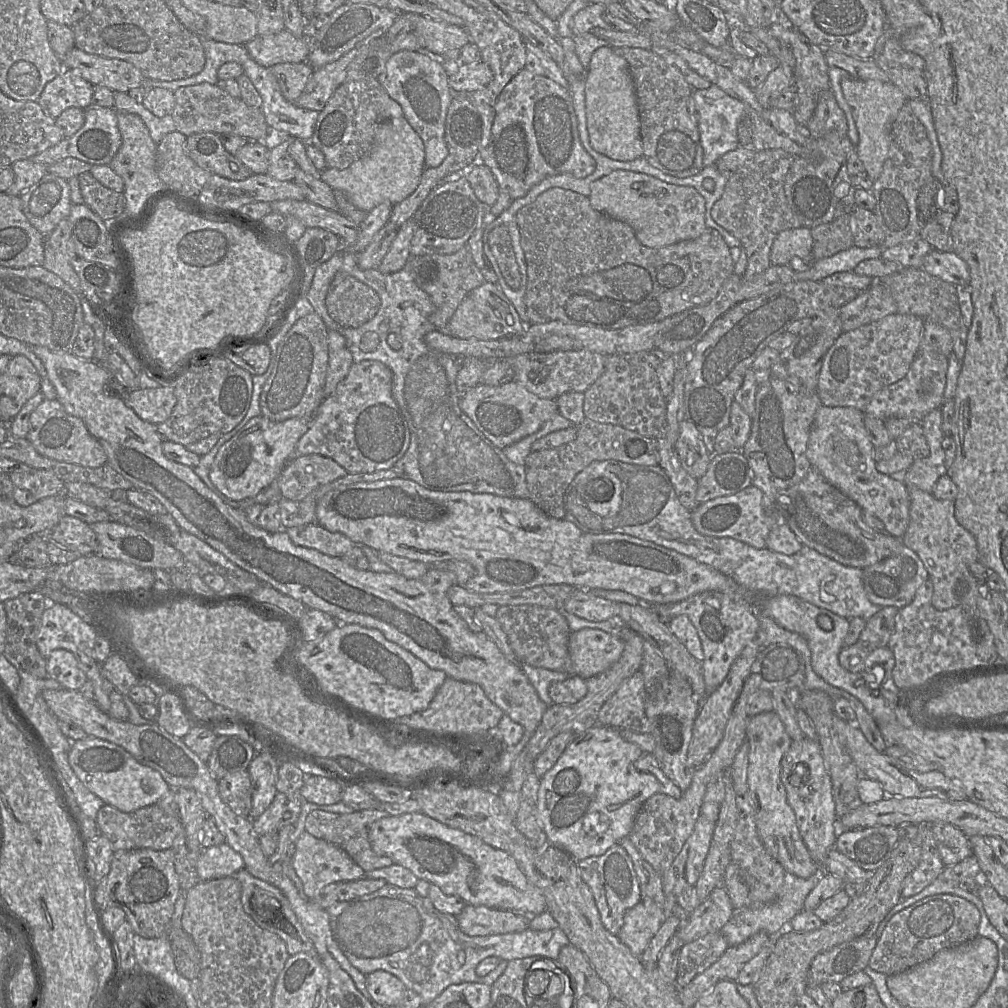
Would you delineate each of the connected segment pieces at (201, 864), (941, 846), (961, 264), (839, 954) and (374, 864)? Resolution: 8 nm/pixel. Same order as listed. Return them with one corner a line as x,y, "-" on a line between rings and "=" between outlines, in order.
227,843
203,848
197,862
200,881
233,876
243,868
245,864
242,856
=
949,823
930,825
945,867
953,866
971,854
969,837
=
931,250
923,260
922,269
954,285
968,285
969,267
954,251
=
880,936
856,938
818,954
811,962
809,984
841,983
849,975
864,971
=
367,809
348,814
314,810
306,818
305,830
316,838
326,840
344,849
365,872
368,872
394,864
389,857
377,855
372,850
368,839
368,831
371,824
387,816
389,814
380,809

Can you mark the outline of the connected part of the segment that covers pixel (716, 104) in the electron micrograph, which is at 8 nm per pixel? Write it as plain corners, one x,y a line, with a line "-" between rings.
713,84
707,89
694,89
692,96
698,112
698,128
703,148
703,165
704,167
714,165
725,153
740,146
737,130
740,120
745,116
746,105

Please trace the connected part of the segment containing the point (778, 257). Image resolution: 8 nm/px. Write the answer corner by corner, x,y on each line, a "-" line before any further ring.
798,227
780,232
770,251
771,265
789,265
793,257
812,259
813,238
809,228

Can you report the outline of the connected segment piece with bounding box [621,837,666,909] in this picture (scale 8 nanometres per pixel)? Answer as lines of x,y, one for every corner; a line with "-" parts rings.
629,837
621,842
631,857
640,885
641,900
652,900
657,906
664,909
665,895
663,891
663,880
661,873
657,872
648,863
632,844

